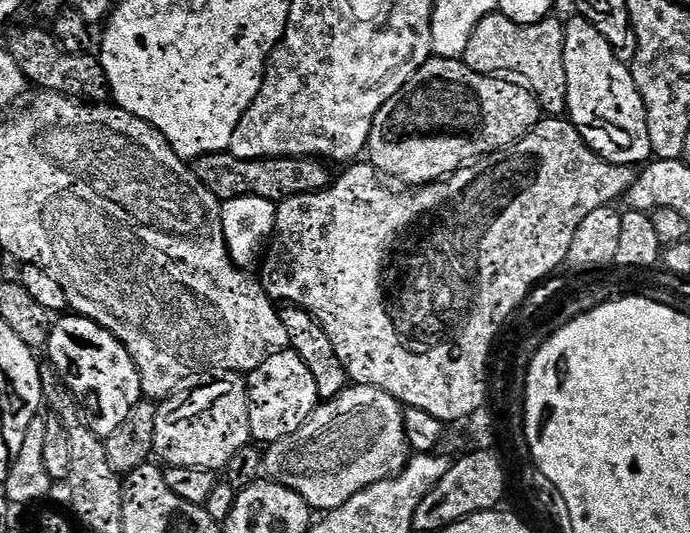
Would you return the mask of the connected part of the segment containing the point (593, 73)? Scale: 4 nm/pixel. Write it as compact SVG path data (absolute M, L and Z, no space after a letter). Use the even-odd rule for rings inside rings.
M576 14L573 17L572 21L567 21L564 24L564 65L566 66L566 90L568 91L567 119L572 121L573 126L578 130L578 134L582 134L586 146L590 146L590 150L594 150L594 154L598 154L606 162L610 162L611 164L631 164L633 166L647 165L653 159L652 147L650 146L650 130L648 129L648 115L644 109L642 94L632 77L631 67L625 61L623 64L616 57L619 56L617 49L612 48L610 42L606 42L606 38L602 38L602 34L598 34L598 30L594 30L594 26L585 16Z

